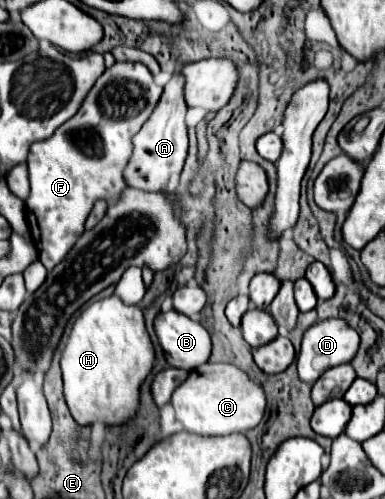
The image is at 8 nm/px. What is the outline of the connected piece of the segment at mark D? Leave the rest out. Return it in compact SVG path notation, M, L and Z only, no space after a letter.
M324 320L324 322L312 324L304 334L302 348L300 348L300 354L296 360L298 378L302 382L314 384L324 374L324 370L350 362L354 358L354 352L358 350L358 344L360 344L358 332L354 332L354 328L350 328L344 320Z

